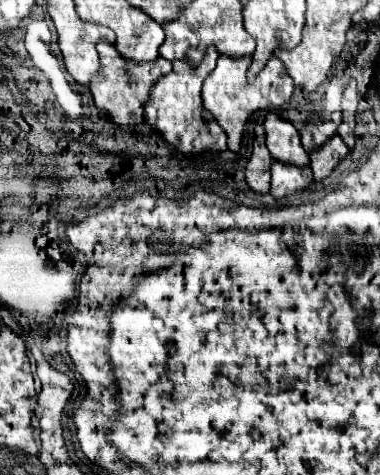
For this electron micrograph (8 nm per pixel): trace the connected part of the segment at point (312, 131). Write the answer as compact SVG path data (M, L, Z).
M334 112L326 122L318 124L318 126L304 126L300 130L300 134L302 134L302 146L306 148L306 152L314 152L326 140L330 140L330 136L334 136L340 122L342 122L342 114Z

